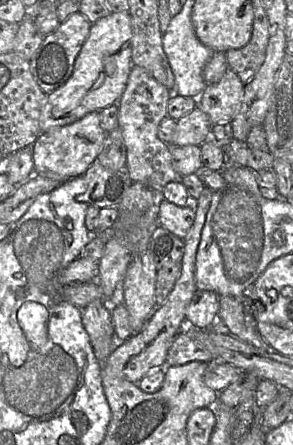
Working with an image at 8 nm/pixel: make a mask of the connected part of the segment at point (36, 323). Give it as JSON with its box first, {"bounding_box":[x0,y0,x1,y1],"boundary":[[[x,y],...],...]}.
{"bounding_box":[17,303,47,347],"boundary":[[[25,303],[17,313],[18,322],[33,347],[43,347],[47,341],[46,308],[37,303]]]}

